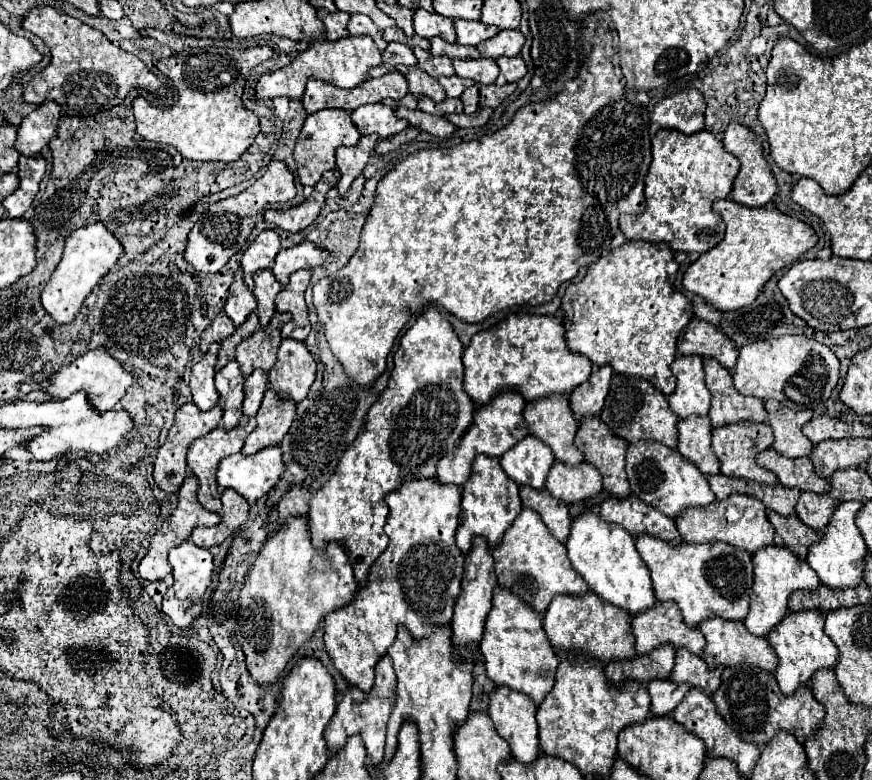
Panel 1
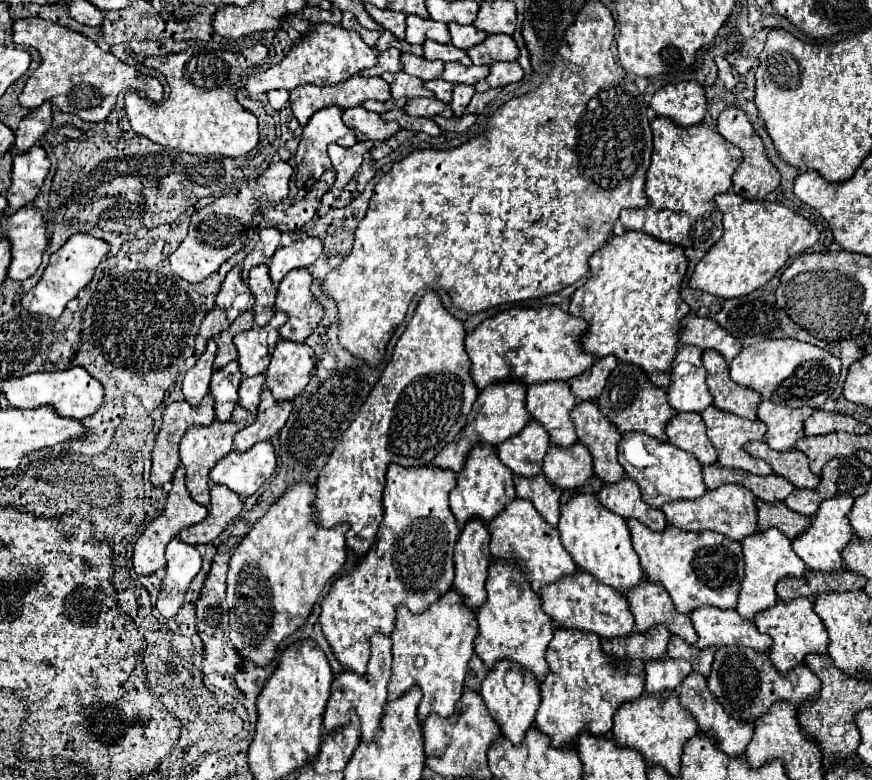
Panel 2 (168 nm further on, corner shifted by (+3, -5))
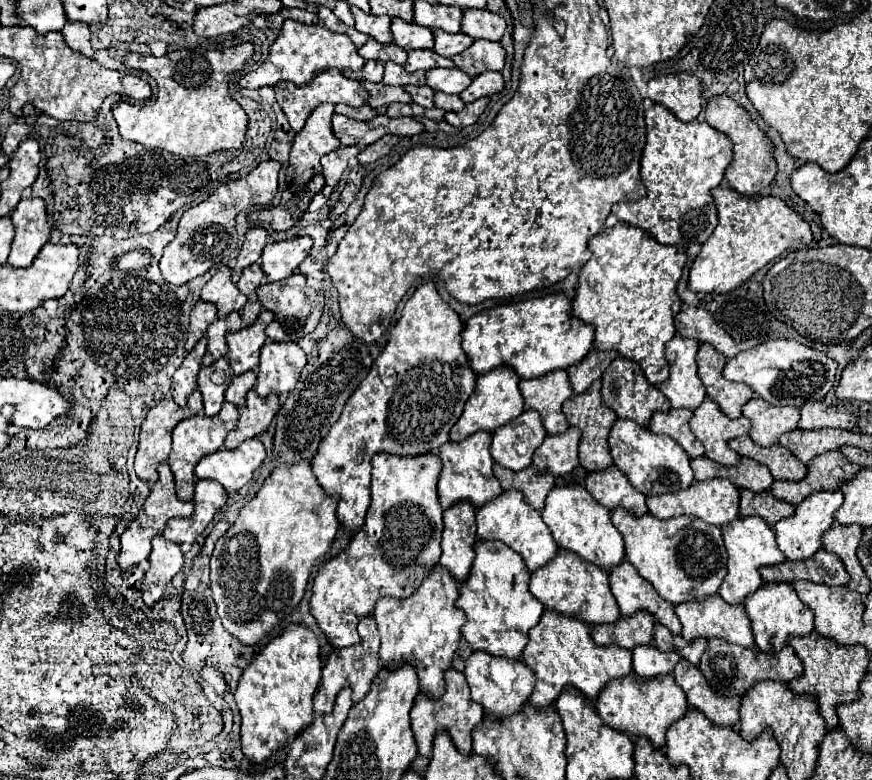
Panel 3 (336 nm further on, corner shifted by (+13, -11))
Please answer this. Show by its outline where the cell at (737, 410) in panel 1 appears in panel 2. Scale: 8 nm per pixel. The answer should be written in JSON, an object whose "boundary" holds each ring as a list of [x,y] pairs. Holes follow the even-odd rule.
{"boundary":[[[707,349],[703,351],[703,365],[707,369],[709,391],[715,399],[713,405],[745,419],[757,419],[757,405],[761,401],[761,395],[731,381],[729,365],[723,355],[715,353],[715,349]]]}

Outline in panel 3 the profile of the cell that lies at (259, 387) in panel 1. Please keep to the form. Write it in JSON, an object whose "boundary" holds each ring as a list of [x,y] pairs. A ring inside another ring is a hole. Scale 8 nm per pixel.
{"boundary":[[[249,371],[245,375],[239,375],[239,377],[233,377],[227,391],[225,391],[225,399],[241,409],[245,405],[247,391],[251,391],[253,385],[255,385],[255,373],[253,371]]]}

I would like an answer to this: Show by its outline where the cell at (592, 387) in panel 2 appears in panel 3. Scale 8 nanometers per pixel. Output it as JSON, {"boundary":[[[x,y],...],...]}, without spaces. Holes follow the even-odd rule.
{"boundary":[[[591,351],[577,367],[569,367],[567,375],[571,381],[571,387],[575,393],[583,393],[591,387],[593,381],[597,381],[603,371],[611,365],[611,361],[617,357],[615,351]]]}

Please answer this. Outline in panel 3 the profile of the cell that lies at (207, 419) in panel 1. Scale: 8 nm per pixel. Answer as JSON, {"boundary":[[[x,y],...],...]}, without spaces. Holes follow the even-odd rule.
{"boundary":[[[195,391],[185,407],[179,407],[173,399],[163,399],[159,401],[145,417],[143,425],[141,425],[141,439],[139,439],[139,447],[137,447],[137,455],[135,455],[135,473],[141,481],[145,483],[155,483],[159,479],[157,467],[167,461],[169,457],[169,447],[171,447],[171,431],[175,429],[175,425],[183,419],[189,419],[193,415],[199,415],[203,409],[203,401],[201,401],[201,393]]]}

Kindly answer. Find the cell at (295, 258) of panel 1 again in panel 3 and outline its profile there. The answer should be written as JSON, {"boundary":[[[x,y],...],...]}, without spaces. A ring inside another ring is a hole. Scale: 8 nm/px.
{"boundary":[[[297,237],[283,243],[271,243],[261,255],[261,269],[267,281],[281,281],[289,277],[309,255],[311,239]]]}

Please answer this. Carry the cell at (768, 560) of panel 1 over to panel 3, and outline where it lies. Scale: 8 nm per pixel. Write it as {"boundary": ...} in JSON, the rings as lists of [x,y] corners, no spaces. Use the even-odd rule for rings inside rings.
{"boundary":[[[745,517],[745,519],[737,519],[737,523],[731,523],[729,527],[723,527],[723,541],[727,547],[727,577],[719,589],[719,595],[729,603],[729,605],[741,605],[745,603],[745,599],[755,593],[763,581],[759,575],[761,567],[767,565],[779,565],[785,561],[785,555],[779,551],[777,543],[775,543],[775,531],[761,519],[761,517]]]}

